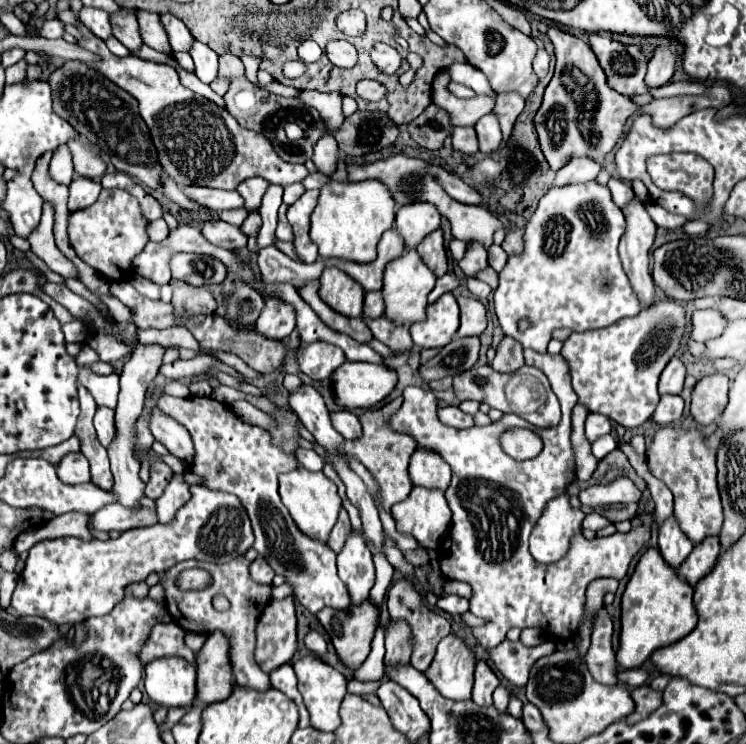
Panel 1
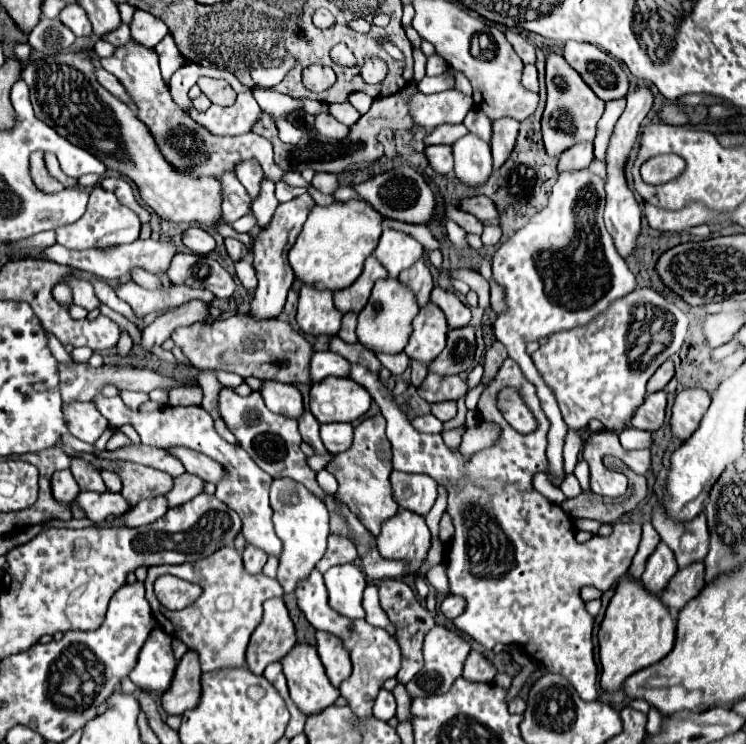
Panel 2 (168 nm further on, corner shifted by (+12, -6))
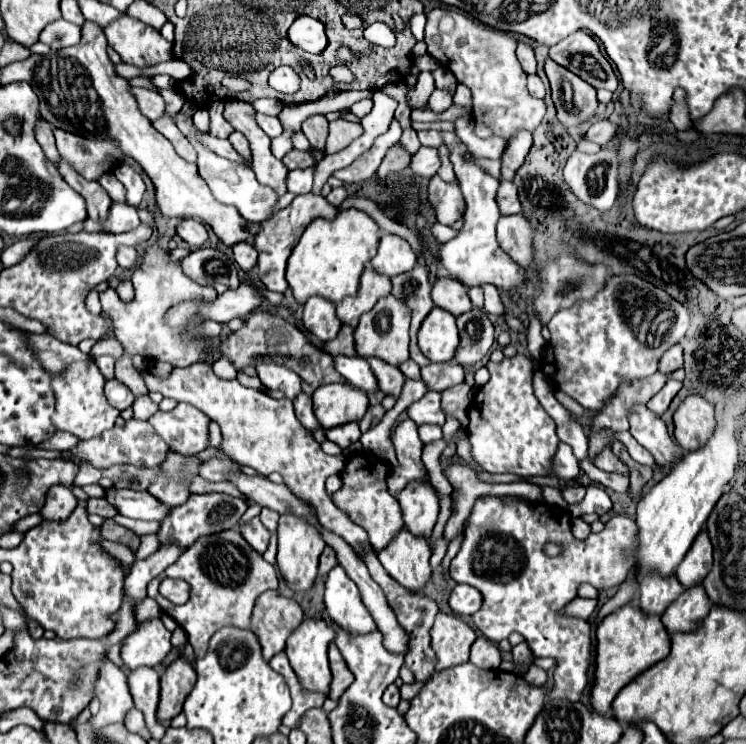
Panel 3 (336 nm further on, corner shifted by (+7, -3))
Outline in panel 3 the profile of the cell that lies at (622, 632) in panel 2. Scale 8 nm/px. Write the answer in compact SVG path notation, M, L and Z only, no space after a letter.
M629 602L619 610L607 614L597 626L597 666L595 684L591 688L591 706L599 714L607 714L617 692L637 674L663 660L671 650L671 636L661 618L645 618L637 604Z

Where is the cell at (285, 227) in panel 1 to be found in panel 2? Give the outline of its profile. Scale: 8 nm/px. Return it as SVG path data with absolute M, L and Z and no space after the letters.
M264 177L262 183L260 183L260 193L258 193L256 201L252 203L252 213L256 215L260 227L268 225L268 221L272 219L272 215L274 215L274 211L278 207L278 199L274 195L274 185L276 183L272 179Z

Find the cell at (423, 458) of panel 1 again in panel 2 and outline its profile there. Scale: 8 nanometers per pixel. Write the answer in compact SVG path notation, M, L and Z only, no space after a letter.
M392 471L390 481L394 491L394 501L402 509L408 509L422 517L428 515L428 511L436 501L436 481L432 477Z

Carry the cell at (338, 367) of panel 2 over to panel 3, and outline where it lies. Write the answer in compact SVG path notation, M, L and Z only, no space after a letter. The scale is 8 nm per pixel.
M333 356L333 362L335 362L335 370L349 382L353 384L355 388L363 390L363 392L375 392L379 386L377 386L377 378L373 376L369 364L359 358L359 356Z

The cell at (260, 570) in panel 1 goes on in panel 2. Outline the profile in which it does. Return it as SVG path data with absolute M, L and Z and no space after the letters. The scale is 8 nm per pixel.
M246 545L242 557L244 557L244 567L248 573L260 573L266 563L266 553L254 545Z

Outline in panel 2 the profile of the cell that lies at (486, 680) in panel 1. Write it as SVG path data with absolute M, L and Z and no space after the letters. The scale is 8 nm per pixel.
M470 651L466 663L464 663L464 677L470 681L480 681L480 683L492 683L496 675L496 667L492 661L484 657L480 651Z

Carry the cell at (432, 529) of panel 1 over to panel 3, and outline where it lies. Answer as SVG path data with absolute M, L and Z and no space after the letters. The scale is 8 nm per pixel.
M405 528L399 530L377 556L387 574L411 592L419 592L431 576L431 550L427 540L409 534Z

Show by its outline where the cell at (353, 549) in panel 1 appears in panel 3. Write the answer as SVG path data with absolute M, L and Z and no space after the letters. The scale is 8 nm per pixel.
M335 566L327 576L325 608L331 620L351 634L365 634L377 628L367 606L361 602L357 586L351 582L345 570L341 570L341 566Z

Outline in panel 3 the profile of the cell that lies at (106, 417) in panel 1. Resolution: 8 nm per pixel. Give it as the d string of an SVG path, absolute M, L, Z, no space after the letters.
M95 362L71 364L63 372L63 376L51 374L51 380L53 380L55 398L57 398L55 420L53 420L57 430L65 430L65 432L75 434L81 440L89 440L89 438L97 438L97 434L103 434L105 430L111 430L115 426L115 420L119 418L119 410L107 402L103 394L105 378L97 370Z

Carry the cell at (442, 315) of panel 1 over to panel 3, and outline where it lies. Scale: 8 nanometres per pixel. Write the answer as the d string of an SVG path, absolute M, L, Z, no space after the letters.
M435 306L421 324L417 342L431 362L449 362L459 344L455 316Z

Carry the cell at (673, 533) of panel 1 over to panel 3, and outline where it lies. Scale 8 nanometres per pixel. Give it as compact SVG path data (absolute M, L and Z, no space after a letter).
M645 574L639 580L641 586L641 610L647 614L663 614L665 608L683 592L681 582L673 578L657 578L657 574Z

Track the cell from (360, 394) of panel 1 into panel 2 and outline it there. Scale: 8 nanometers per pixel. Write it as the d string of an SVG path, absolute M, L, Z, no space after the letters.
M326 377L310 389L310 411L320 423L352 423L370 409L368 391L348 377Z

